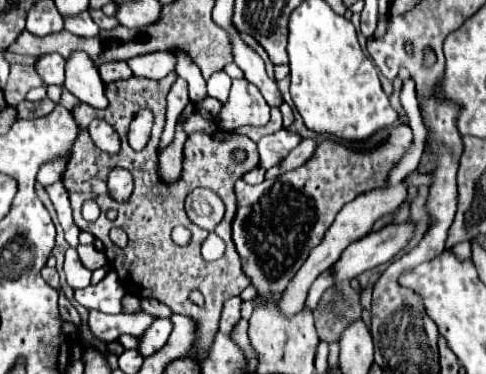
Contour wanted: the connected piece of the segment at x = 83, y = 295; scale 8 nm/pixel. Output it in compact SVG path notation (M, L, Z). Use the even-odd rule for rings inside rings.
M111 271L98 284L90 284L86 289L76 289L76 301L86 309L100 309L108 314L122 313L121 299L125 289L119 282L117 273Z

